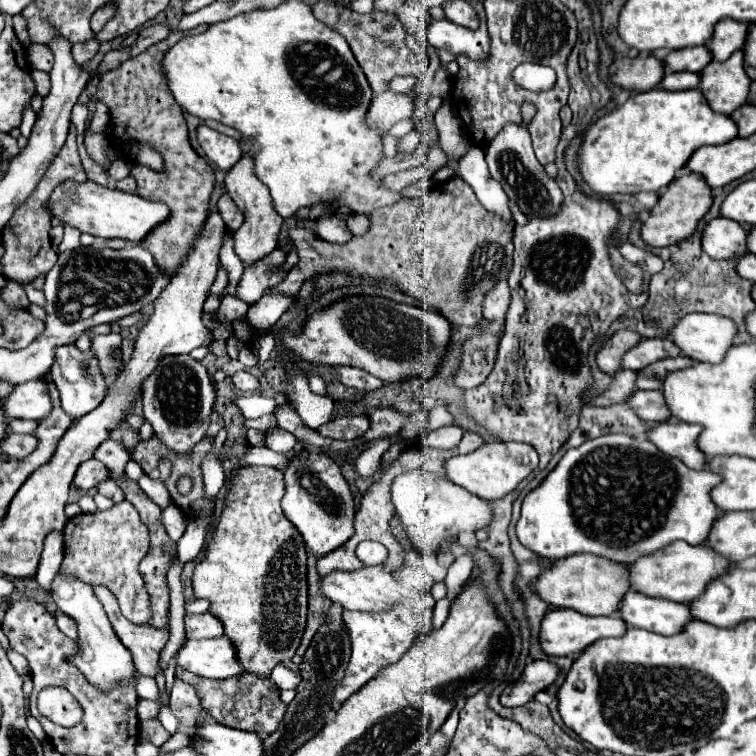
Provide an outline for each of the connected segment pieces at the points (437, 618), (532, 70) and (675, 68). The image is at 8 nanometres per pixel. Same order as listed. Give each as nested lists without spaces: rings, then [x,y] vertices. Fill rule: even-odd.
[[[442,598],[436,602],[436,608],[434,608],[434,628],[440,628],[444,624],[444,620],[448,618],[448,610],[450,610],[450,600],[448,598]]]
[[[520,64],[512,72],[512,80],[526,90],[544,92],[556,84],[556,72],[542,64]]]
[[[696,46],[696,48],[682,48],[682,50],[672,50],[666,56],[666,68],[668,72],[700,72],[706,68],[706,64],[712,60],[712,54],[708,46]]]

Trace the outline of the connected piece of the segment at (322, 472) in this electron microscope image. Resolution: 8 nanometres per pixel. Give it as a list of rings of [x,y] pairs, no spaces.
[[[296,452],[292,464],[284,470],[286,494],[282,498],[282,510],[286,518],[300,530],[306,546],[316,558],[334,552],[354,534],[354,500],[350,488],[340,474],[336,462],[324,452]]]

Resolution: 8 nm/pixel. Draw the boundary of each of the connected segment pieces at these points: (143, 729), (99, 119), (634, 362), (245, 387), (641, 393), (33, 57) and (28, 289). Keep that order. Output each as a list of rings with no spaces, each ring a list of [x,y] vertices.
[[[142,720],[140,722],[140,736],[150,740],[154,746],[162,746],[170,734],[164,730],[164,726],[158,720]]]
[[[98,100],[96,102],[96,111],[92,120],[89,123],[88,129],[96,133],[102,133],[105,131],[108,120],[109,109],[102,101]]]
[[[646,338],[636,348],[626,352],[622,364],[624,368],[630,368],[630,370],[642,370],[648,364],[654,364],[656,360],[674,358],[680,354],[682,354],[680,348],[676,348],[676,344],[668,338]]]
[[[240,370],[232,376],[232,382],[238,390],[242,392],[254,392],[258,388],[258,378],[254,374],[250,374],[248,370]]]
[[[636,390],[634,396],[630,396],[628,404],[636,410],[640,418],[652,424],[660,424],[672,418],[664,394],[660,390]]]
[[[34,44],[30,46],[28,50],[28,62],[34,70],[44,70],[44,72],[50,72],[52,70],[52,64],[54,64],[54,58],[52,54],[48,52],[48,46],[46,44]]]
[[[20,282],[20,286],[24,288],[24,292],[26,292],[28,300],[36,302],[38,306],[44,306],[44,294],[42,294],[40,290],[36,290],[36,288],[32,286],[32,282]]]

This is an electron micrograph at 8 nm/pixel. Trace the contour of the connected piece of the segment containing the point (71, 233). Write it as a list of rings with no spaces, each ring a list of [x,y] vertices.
[[[64,226],[64,240],[60,244],[60,250],[76,248],[80,244],[80,230],[74,226]]]

